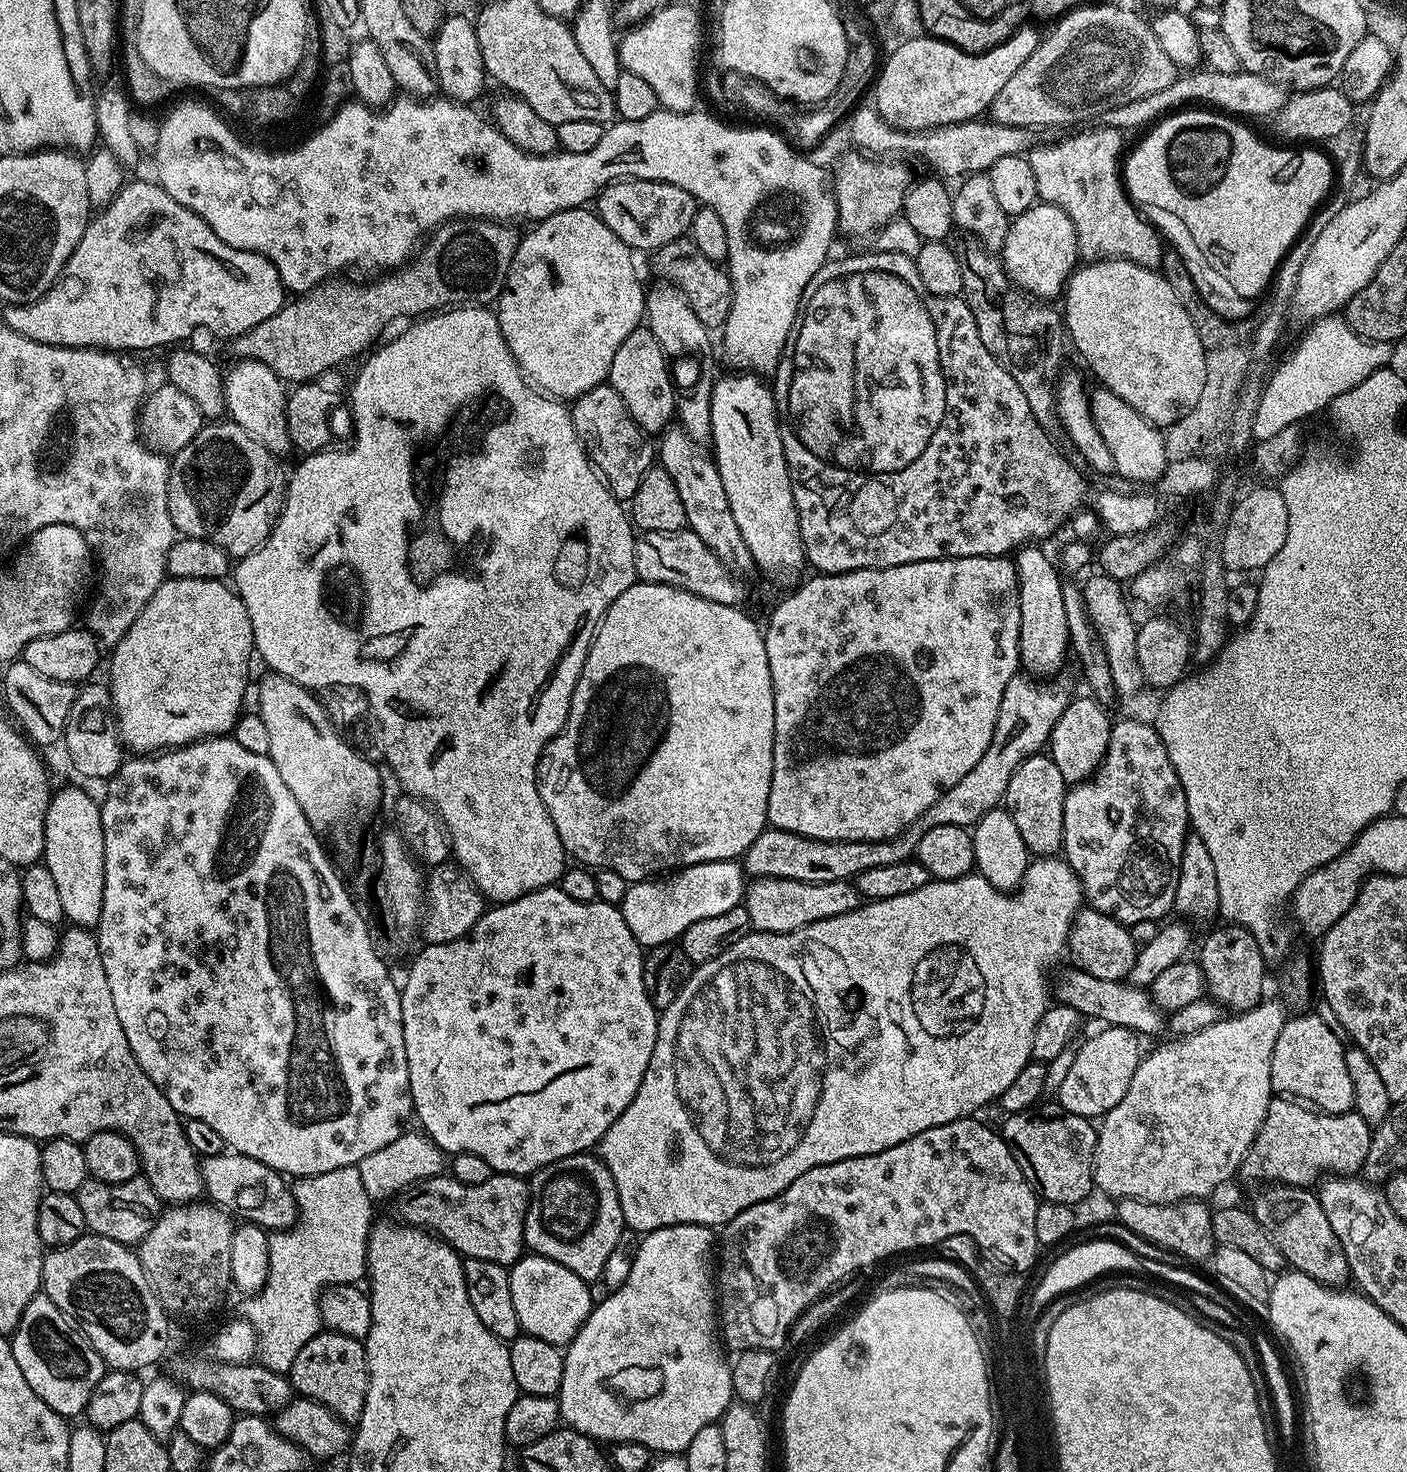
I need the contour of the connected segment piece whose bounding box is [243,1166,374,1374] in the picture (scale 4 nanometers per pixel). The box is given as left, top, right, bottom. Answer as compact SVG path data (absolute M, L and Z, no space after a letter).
M359 1167L339 1168L326 1174L299 1177L291 1185L296 1199L296 1219L282 1232L272 1232L268 1237L270 1274L266 1286L247 1301L243 1315L256 1331L256 1351L259 1363L275 1372L287 1373L294 1366L302 1346L322 1330L320 1323L320 1293L333 1284L359 1285L368 1270L368 1234L374 1222L374 1201L362 1186Z

